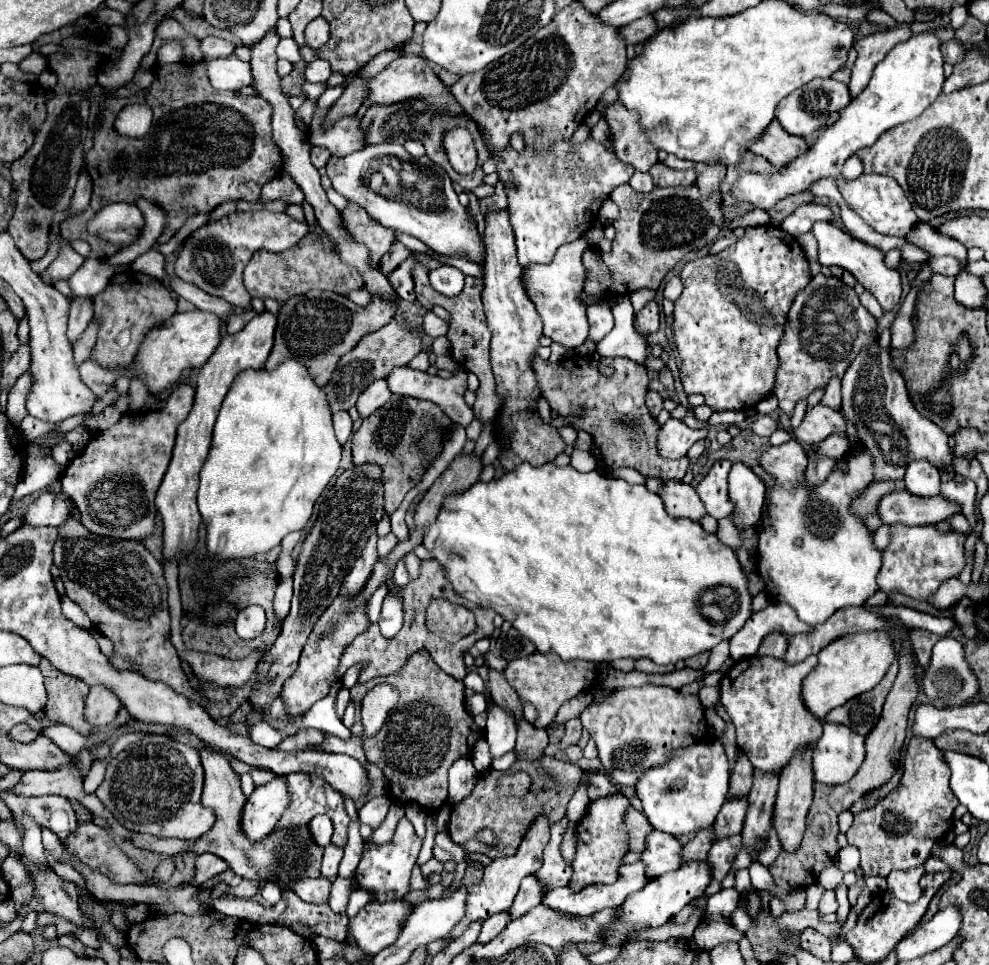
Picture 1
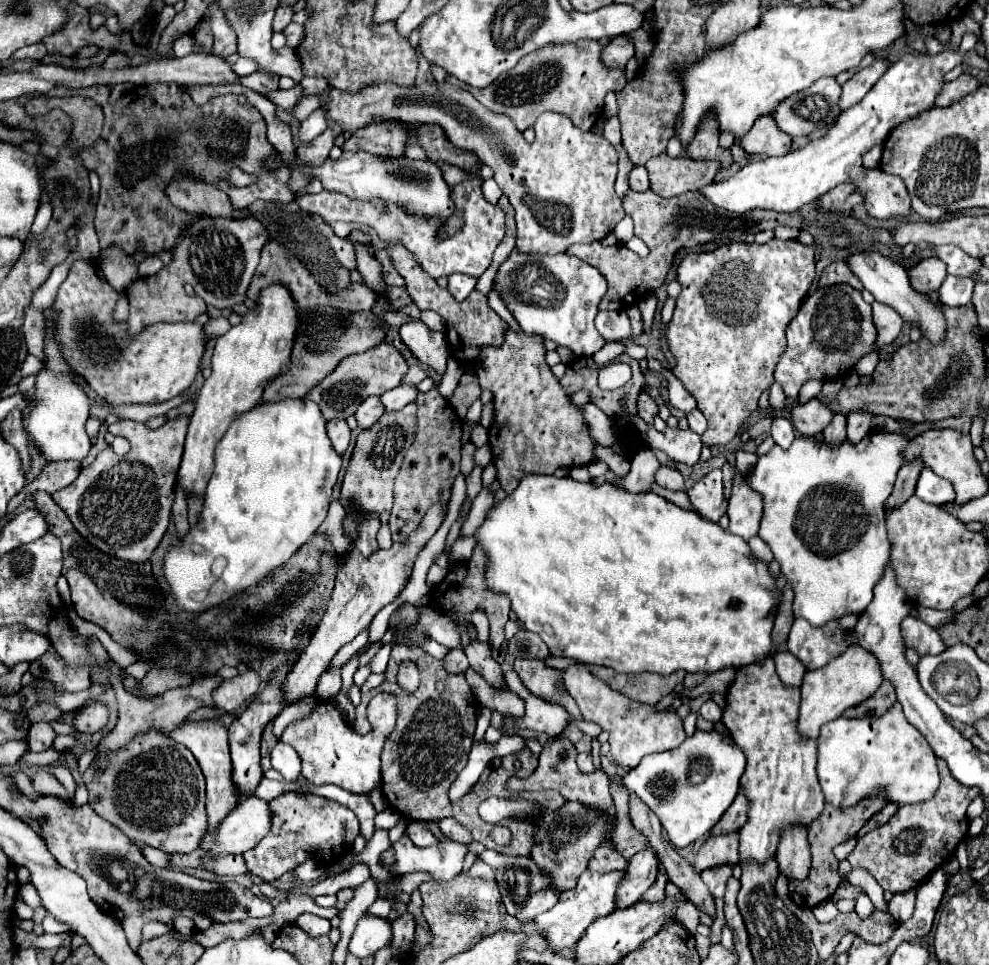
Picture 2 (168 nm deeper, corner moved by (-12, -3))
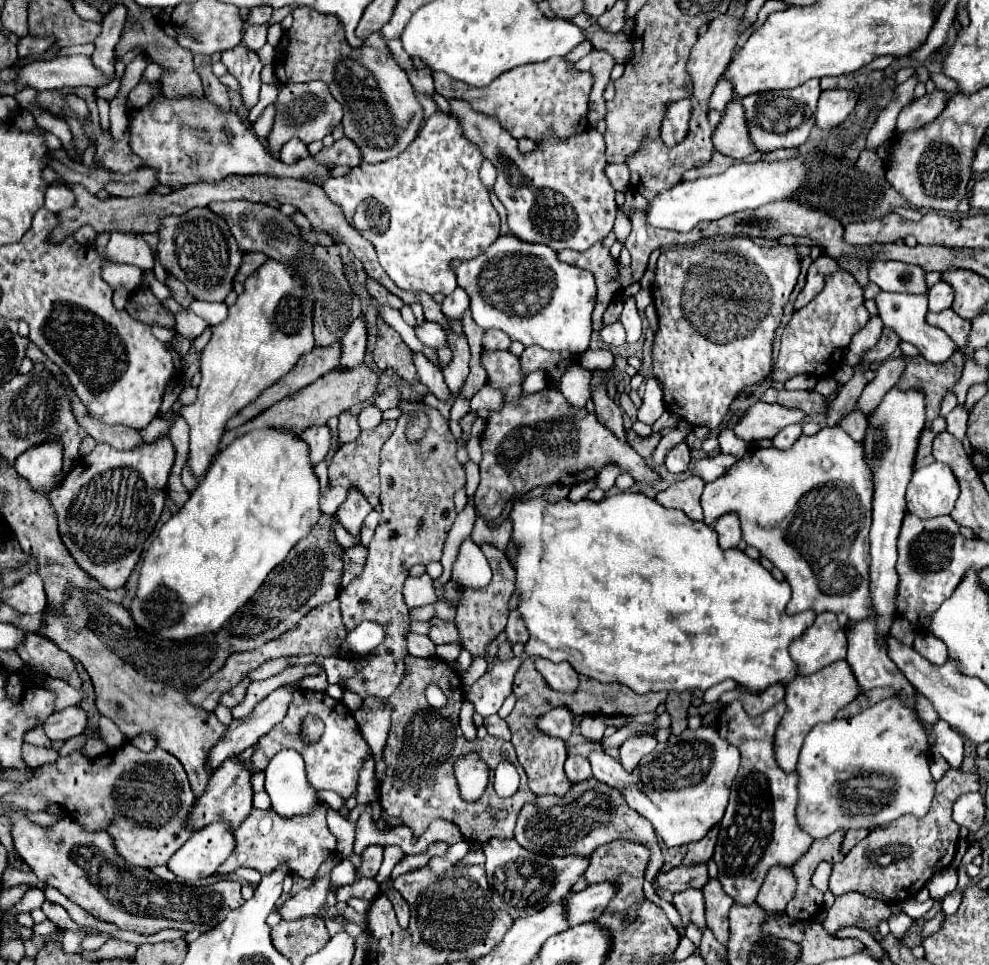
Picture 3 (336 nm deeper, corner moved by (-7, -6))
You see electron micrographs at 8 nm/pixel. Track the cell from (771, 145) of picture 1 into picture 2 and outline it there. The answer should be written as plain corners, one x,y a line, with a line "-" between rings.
762,115
760,119
754,121
752,129
736,141
746,153
760,153
760,155
768,155
768,157
778,157
778,155
786,155
790,151
790,135
784,135
782,131
778,131
776,123
772,123
770,115

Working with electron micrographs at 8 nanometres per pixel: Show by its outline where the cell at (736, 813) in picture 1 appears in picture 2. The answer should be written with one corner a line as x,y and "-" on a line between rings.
736,833
710,837
700,847
694,867
696,867
696,871
704,871
704,869
712,869
712,867
720,867
720,865
734,865
734,863
738,863

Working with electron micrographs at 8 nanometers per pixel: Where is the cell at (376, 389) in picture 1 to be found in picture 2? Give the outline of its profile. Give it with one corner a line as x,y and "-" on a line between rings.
368,397
368,399
364,399
364,401
358,405
354,417
356,417
360,429
370,429
370,427
382,417
382,413
384,413
384,411
380,411
380,401
378,401
378,397

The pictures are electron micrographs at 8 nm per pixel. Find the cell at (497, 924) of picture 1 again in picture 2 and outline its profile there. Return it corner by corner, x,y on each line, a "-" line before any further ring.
486,849
478,859
482,859
484,863
488,863
494,869
494,879
500,887
500,895
504,901
504,907
510,915
514,915
520,921
532,921
536,915
548,911
550,907
556,905
560,891
556,889
556,885
552,883
550,875
544,873
532,857
508,857
508,855
500,855
496,851

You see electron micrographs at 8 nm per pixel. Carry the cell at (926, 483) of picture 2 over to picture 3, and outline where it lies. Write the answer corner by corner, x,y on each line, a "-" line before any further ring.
933,462
915,470
907,488
907,510
919,518
949,514
959,496
959,484
949,466

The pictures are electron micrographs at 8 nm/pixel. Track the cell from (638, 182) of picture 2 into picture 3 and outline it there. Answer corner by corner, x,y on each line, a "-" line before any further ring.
607,164
605,174
607,174
611,186
613,186
617,192
627,192
627,190
631,190
631,186
629,186
629,176
631,176
631,174
629,174
629,170
627,170
625,164

